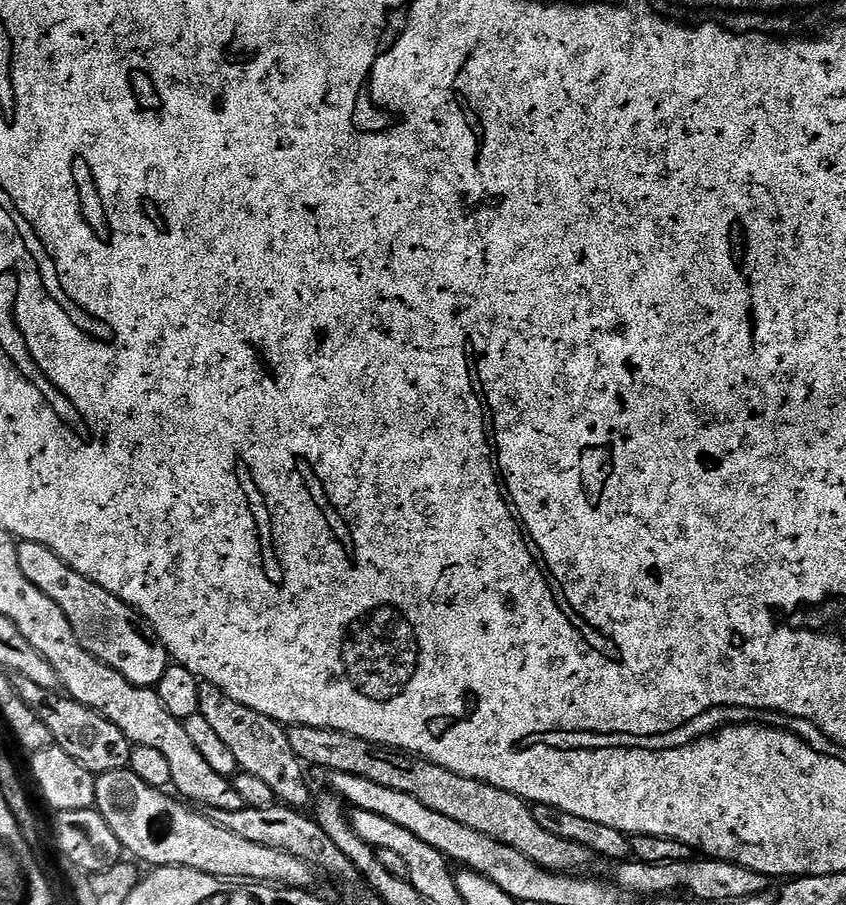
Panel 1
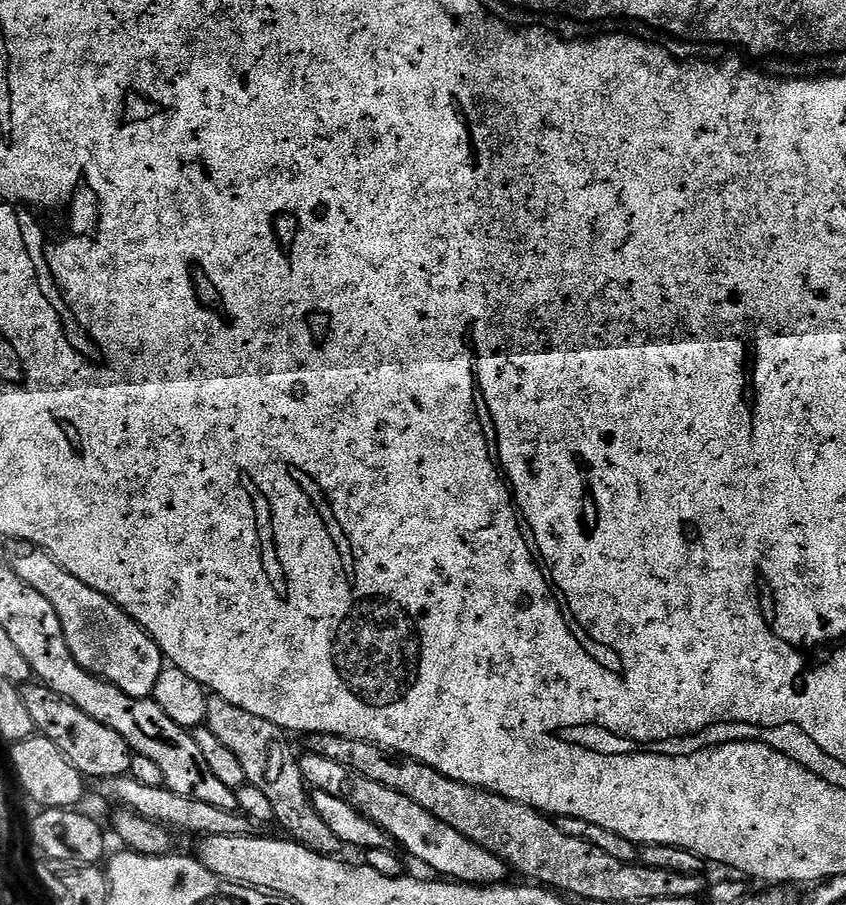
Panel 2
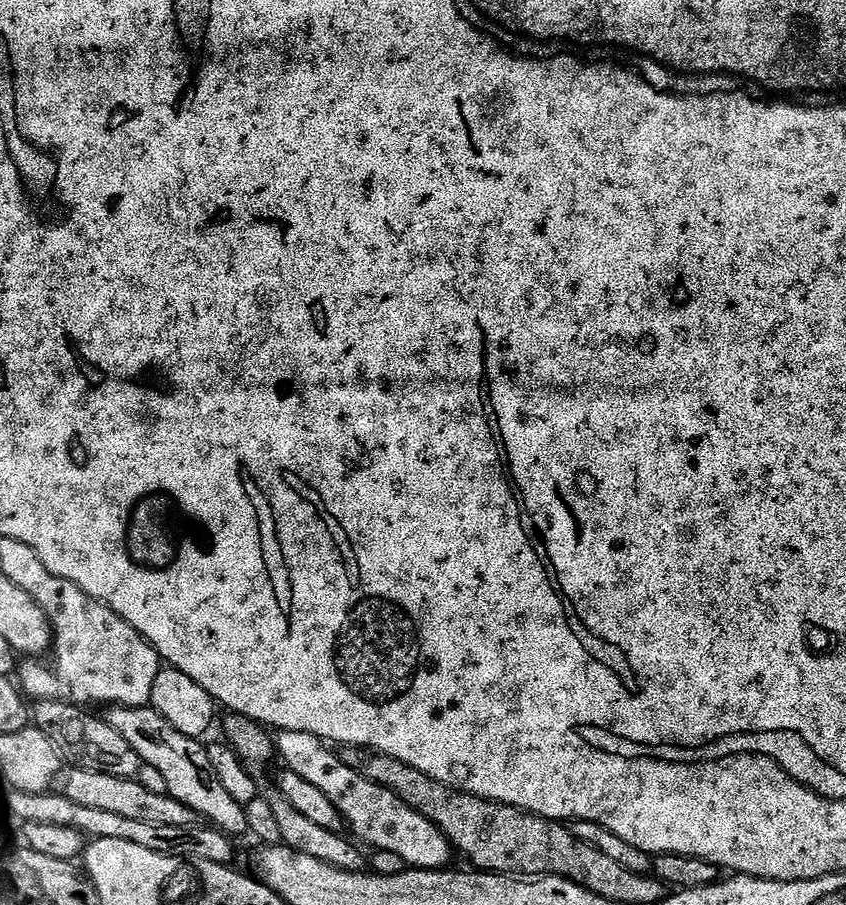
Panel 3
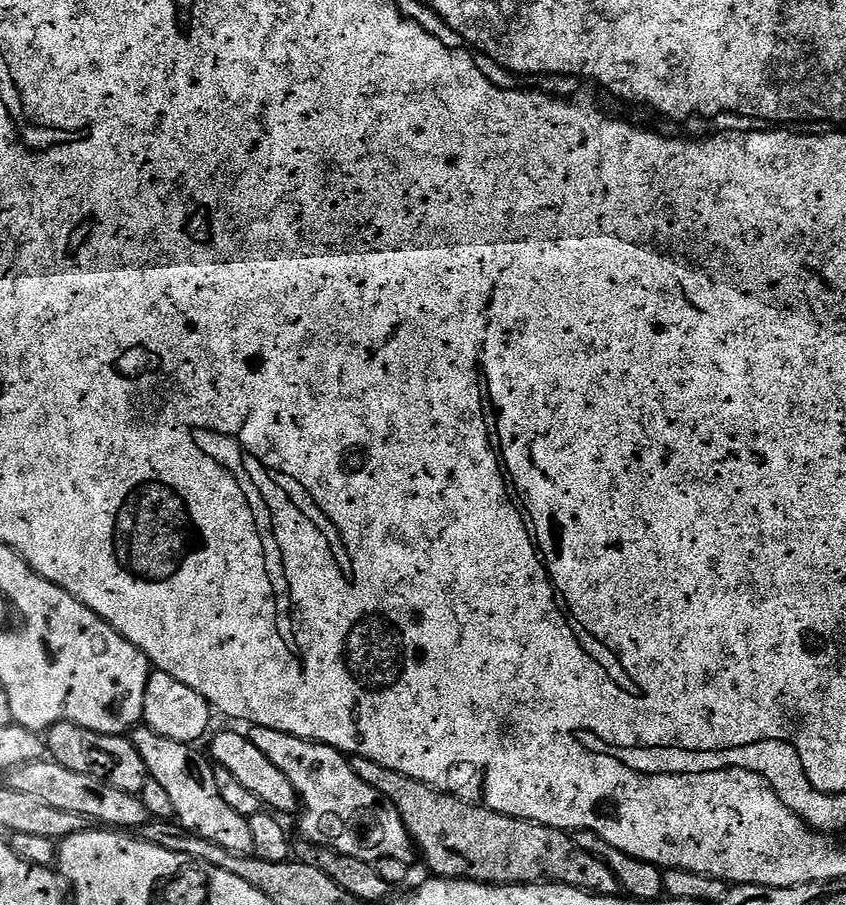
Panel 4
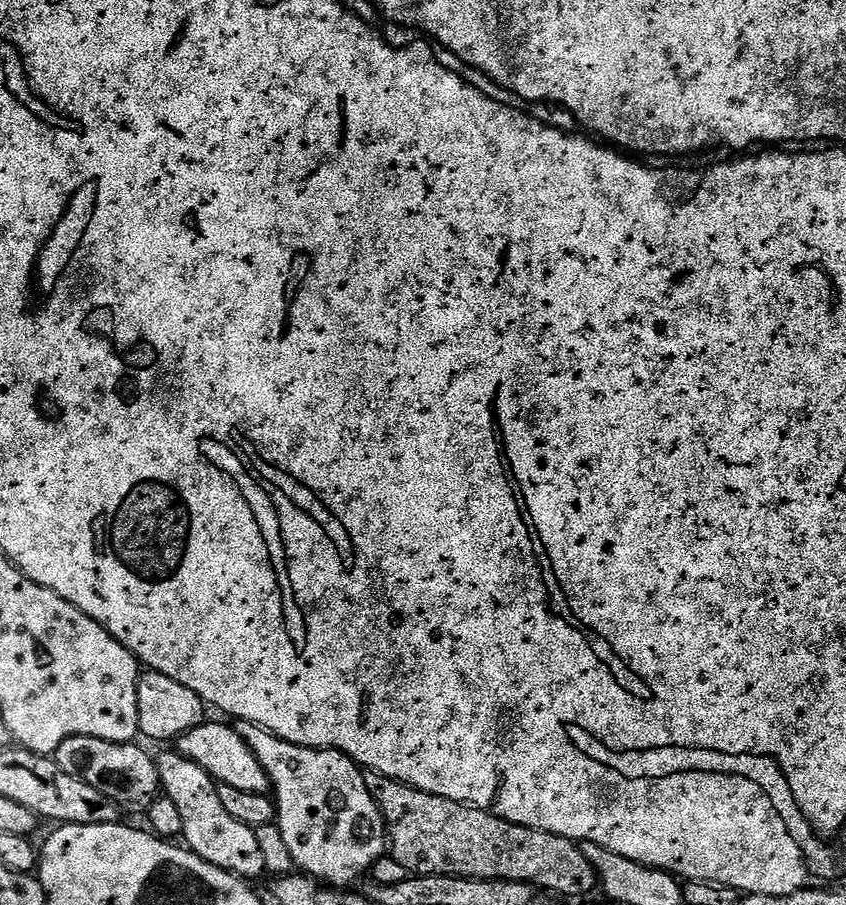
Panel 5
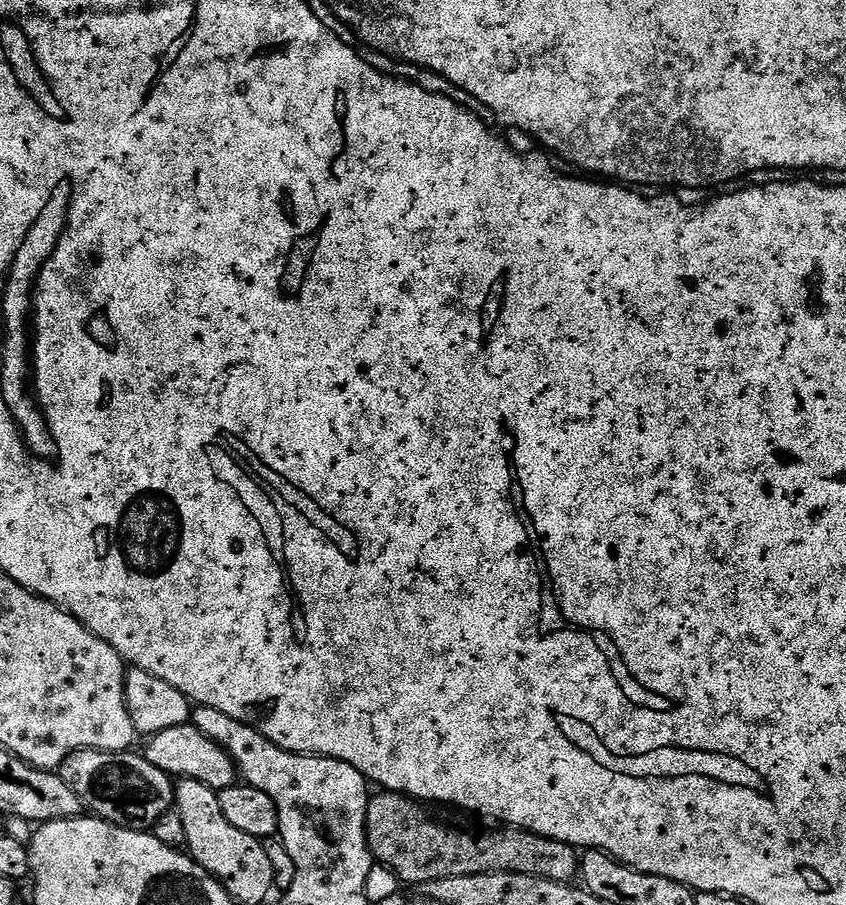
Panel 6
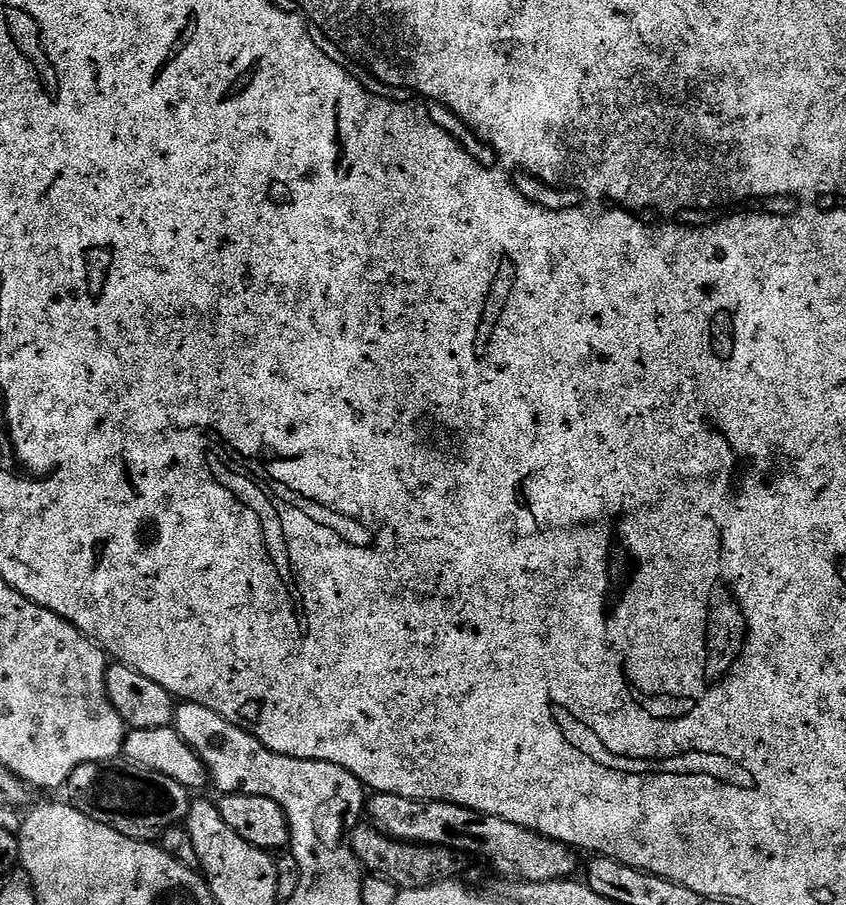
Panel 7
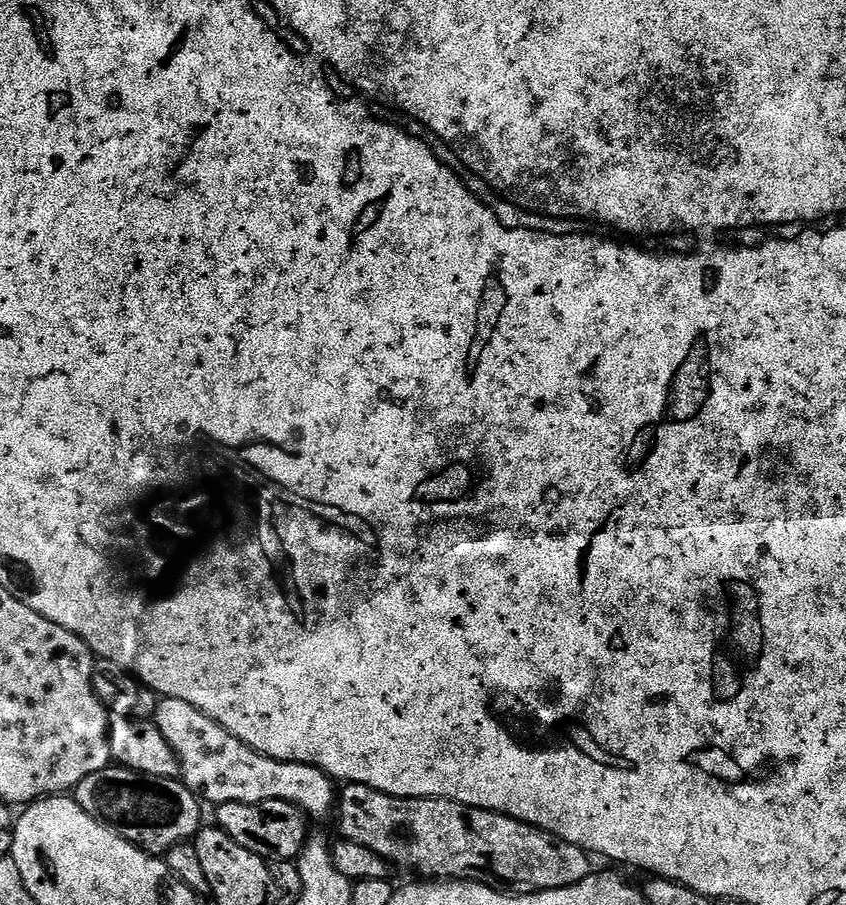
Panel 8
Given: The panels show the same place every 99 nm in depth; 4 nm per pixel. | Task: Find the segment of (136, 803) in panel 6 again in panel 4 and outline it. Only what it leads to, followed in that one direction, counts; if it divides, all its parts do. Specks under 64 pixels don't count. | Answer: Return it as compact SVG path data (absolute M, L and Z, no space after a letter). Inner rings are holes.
M58 722L46 733L46 752L57 764L66 766L66 770L74 770L74 774L90 774L90 778L98 778L118 790L126 790L126 794L131 796L139 796L142 786L146 786L146 782L150 779L146 770L146 762L142 762L142 754L138 754L138 750L132 745L127 735L98 734L74 722Z

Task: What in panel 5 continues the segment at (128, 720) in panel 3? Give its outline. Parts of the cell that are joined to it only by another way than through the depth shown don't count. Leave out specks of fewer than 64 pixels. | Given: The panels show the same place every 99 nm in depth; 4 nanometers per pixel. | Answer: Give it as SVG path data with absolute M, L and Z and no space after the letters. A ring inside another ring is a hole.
M175 750L157 755L155 761L163 795L174 802L182 817L182 840L188 851L242 880L256 882L259 876L263 877L264 863L256 829L238 822L238 818L226 811L222 798L218 798L218 785L212 776L206 774L198 762L190 762L190 758Z

